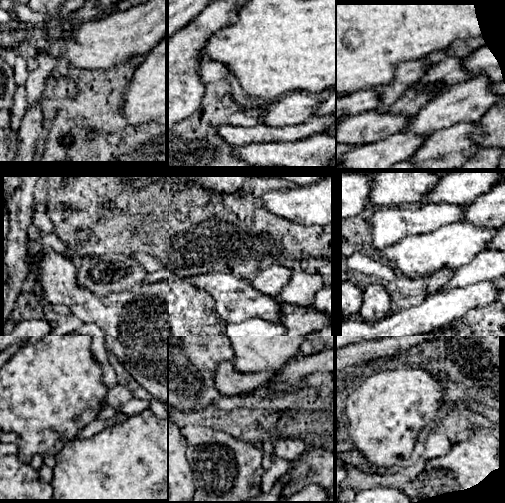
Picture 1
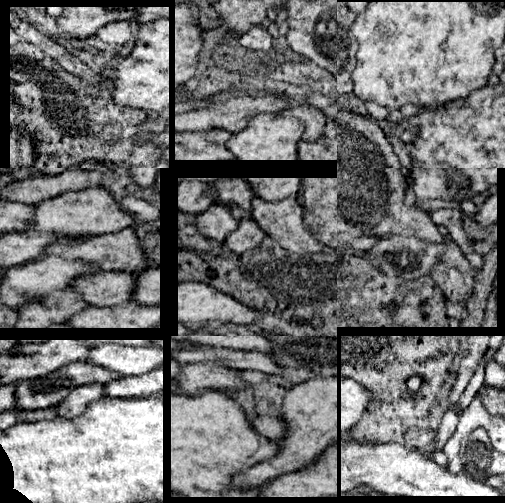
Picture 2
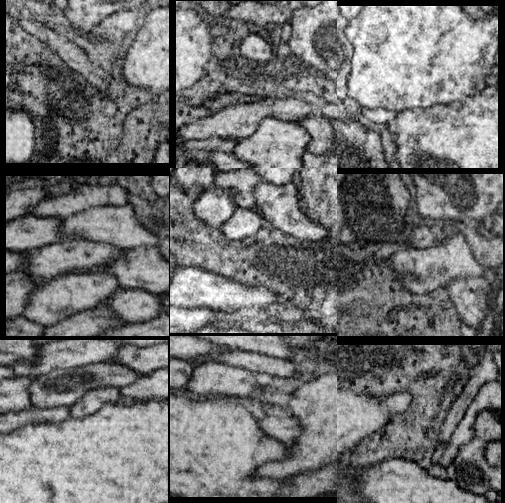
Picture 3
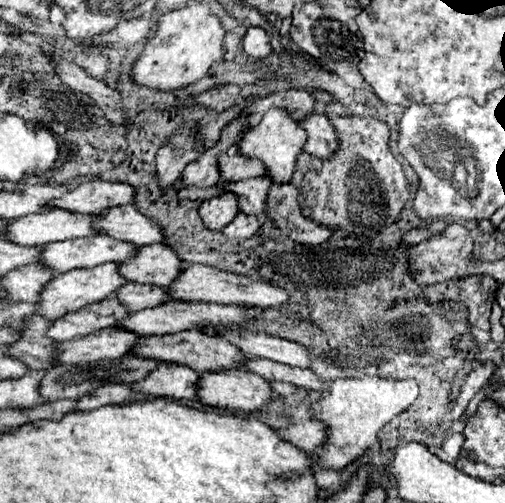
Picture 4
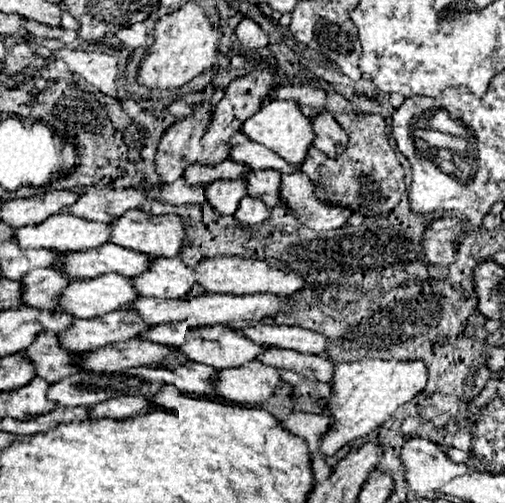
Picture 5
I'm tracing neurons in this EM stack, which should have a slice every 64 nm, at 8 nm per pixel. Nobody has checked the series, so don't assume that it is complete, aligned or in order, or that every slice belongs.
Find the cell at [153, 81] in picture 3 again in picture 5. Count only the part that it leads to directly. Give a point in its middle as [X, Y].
[185, 44]

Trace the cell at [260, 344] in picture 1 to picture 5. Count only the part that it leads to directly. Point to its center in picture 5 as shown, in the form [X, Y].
[279, 126]

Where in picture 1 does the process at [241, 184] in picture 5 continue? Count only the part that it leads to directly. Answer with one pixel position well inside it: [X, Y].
[300, 291]

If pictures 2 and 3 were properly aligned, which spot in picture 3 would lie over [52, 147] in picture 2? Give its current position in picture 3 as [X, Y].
[49, 136]

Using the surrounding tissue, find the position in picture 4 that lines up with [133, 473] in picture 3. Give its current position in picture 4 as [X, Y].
[133, 471]

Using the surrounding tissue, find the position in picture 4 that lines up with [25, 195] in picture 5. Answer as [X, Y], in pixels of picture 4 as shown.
[30, 189]

